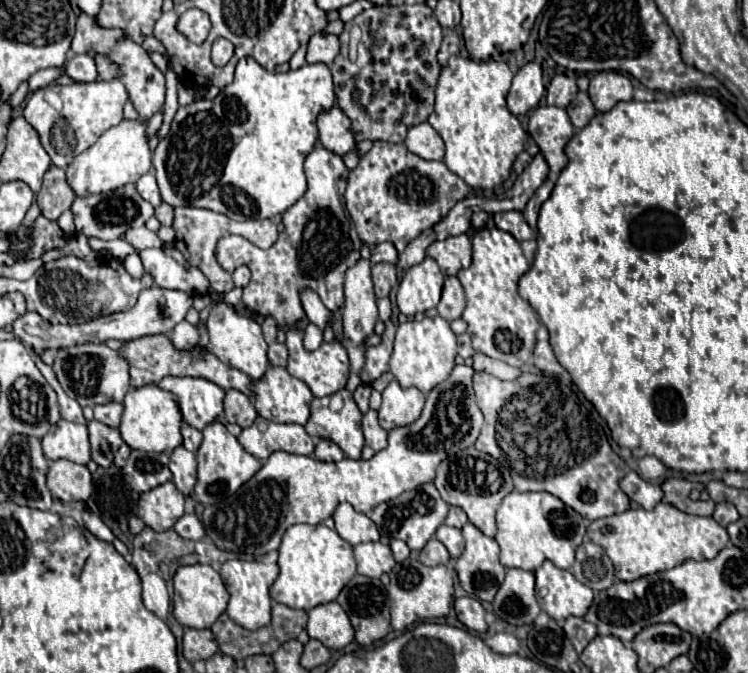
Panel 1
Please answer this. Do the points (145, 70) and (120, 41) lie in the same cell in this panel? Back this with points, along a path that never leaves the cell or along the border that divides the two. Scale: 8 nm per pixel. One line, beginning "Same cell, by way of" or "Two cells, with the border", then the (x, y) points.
Same cell, by way of (135, 57)

